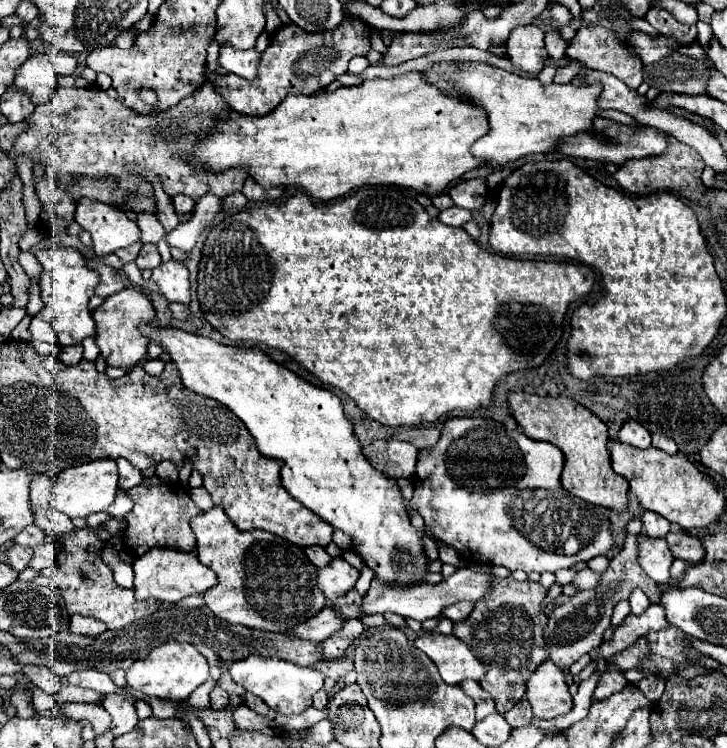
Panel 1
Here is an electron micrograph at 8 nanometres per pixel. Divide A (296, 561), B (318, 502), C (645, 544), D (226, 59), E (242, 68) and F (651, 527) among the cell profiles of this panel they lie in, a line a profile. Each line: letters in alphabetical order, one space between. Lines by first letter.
A
B
C
D E
F

